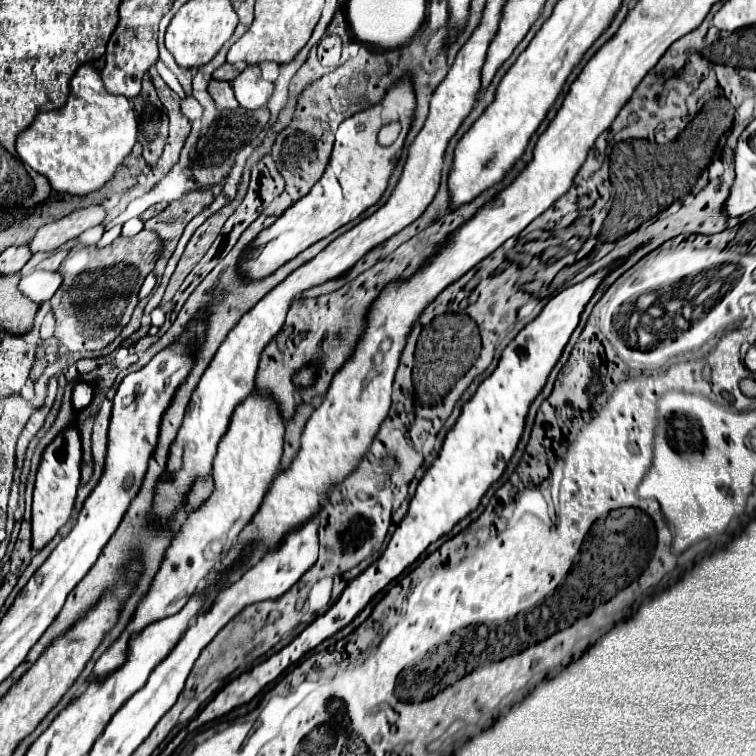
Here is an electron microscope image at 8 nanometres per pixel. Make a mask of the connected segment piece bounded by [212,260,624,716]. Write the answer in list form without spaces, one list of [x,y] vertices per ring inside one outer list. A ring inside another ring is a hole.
[[[616,260],[616,262],[608,264],[606,268],[600,268],[598,272],[594,272],[592,276],[588,276],[586,280],[582,280],[582,282],[578,282],[578,284],[572,284],[572,286],[568,286],[568,288],[564,288],[564,290],[560,290],[554,298],[548,300],[548,304],[542,308],[542,312],[540,312],[530,324],[526,324],[526,326],[518,332],[518,336],[504,348],[502,358],[500,358],[496,370],[492,372],[492,376],[486,378],[486,380],[478,386],[476,394],[462,406],[462,414],[460,414],[458,422],[454,424],[454,428],[446,434],[446,440],[444,440],[444,446],[442,446],[438,458],[436,458],[434,464],[426,470],[424,478],[418,482],[416,494],[414,494],[414,498],[409,502],[409,508],[405,517],[392,534],[391,540],[386,547],[386,552],[384,552],[374,564],[370,564],[364,572],[353,579],[340,595],[340,600],[320,618],[320,620],[324,622],[324,624],[320,624],[324,630],[312,630],[312,626],[306,628],[306,630],[304,630],[302,634],[298,634],[288,646],[284,646],[280,652],[276,652],[274,656],[270,656],[266,662],[254,666],[250,672],[240,674],[236,680],[232,680],[228,686],[224,686],[224,688],[216,694],[216,698],[212,700],[212,702],[222,702],[222,708],[220,708],[222,712],[218,710],[218,714],[224,716],[224,714],[228,714],[232,708],[238,708],[238,706],[250,702],[266,684],[274,682],[290,664],[296,664],[308,650],[316,648],[320,642],[324,642],[326,638],[330,638],[336,624],[340,624],[340,628],[342,628],[342,624],[350,624],[350,622],[346,622],[346,620],[355,618],[388,582],[392,582],[396,576],[400,576],[400,574],[404,572],[404,568],[410,566],[432,542],[436,542],[440,536],[448,534],[462,518],[466,518],[472,510],[478,508],[478,504],[480,504],[482,496],[486,494],[486,490],[488,490],[488,488],[500,478],[500,474],[504,472],[504,468],[506,468],[504,462],[508,462],[508,460],[510,460],[508,456],[514,454],[514,450],[516,450],[516,446],[518,446],[518,440],[520,440],[520,436],[522,436],[522,432],[524,432],[524,422],[526,422],[528,408],[530,408],[530,404],[536,400],[536,396],[540,394],[540,390],[544,388],[544,384],[546,384],[546,380],[548,380],[548,376],[550,376],[550,370],[556,366],[558,358],[562,356],[562,350],[566,348],[566,344],[568,344],[572,332],[576,330],[576,326],[578,326],[578,322],[580,322],[580,316],[582,316],[586,304],[588,304],[590,298],[594,296],[594,292],[596,292],[596,288],[600,286],[600,282],[602,282],[610,272],[614,272],[622,262],[624,262],[624,260]]]

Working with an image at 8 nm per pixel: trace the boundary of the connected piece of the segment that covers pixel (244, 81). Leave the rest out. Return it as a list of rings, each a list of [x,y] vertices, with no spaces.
[[[250,64],[246,66],[232,82],[236,100],[240,102],[240,106],[248,108],[248,110],[256,110],[260,106],[266,106],[268,98],[272,96],[274,84],[262,78],[260,66]]]

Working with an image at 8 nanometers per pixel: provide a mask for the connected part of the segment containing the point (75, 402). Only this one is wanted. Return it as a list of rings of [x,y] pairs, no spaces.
[[[76,382],[74,384],[74,388],[72,388],[72,408],[74,408],[74,412],[80,412],[80,410],[90,406],[90,402],[94,398],[94,390],[96,390],[94,382]]]

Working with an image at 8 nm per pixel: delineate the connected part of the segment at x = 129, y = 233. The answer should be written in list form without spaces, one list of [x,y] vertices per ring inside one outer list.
[[[135,217],[123,225],[121,235],[125,237],[134,237],[143,228],[144,222],[140,218]]]

